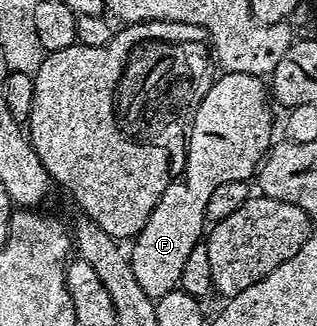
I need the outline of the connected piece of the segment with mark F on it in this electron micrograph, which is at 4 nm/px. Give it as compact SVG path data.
M241 72L220 73L205 92L201 104L193 111L189 119L187 131L187 155L183 157L181 169L172 177L165 188L161 200L157 200L157 208L149 216L145 228L129 246L129 257L133 276L137 276L137 284L145 288L150 298L158 300L165 292L177 289L181 280L181 268L189 257L189 252L200 245L205 234L205 204L213 192L213 188L230 182L247 182L258 171L267 151L273 145L271 138L271 106L269 90L262 77L243 75Z

